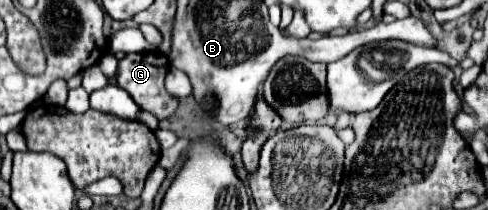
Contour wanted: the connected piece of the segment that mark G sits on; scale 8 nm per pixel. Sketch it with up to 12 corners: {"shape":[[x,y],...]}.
{"shape":[[161,51],[127,53],[117,85],[167,119],[179,97],[165,91],[169,59]]}

